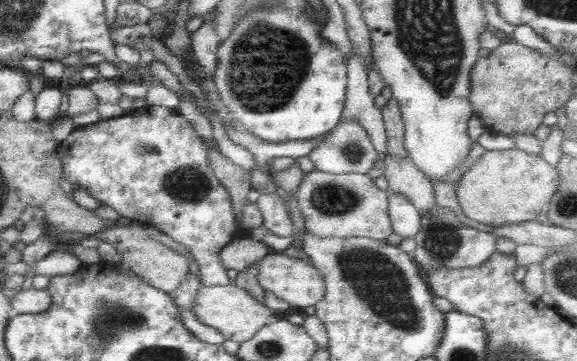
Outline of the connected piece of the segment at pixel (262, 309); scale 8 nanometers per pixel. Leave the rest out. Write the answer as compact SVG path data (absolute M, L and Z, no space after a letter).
M236 285L200 286L194 295L194 304L190 311L200 324L214 328L226 340L237 342L239 345L254 336L255 332L274 319L274 312L264 305L254 301L254 296L246 290L237 288Z

